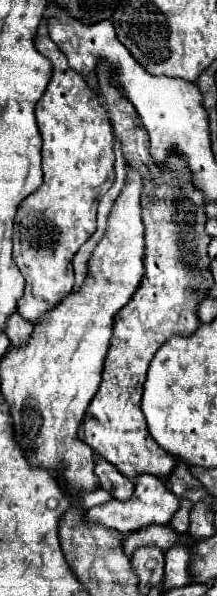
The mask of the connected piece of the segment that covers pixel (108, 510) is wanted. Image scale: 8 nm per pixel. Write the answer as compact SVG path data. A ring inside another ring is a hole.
M138 475L134 495L128 501L110 501L110 503L92 507L84 511L84 521L98 523L98 525L116 529L120 533L128 533L150 523L158 523L158 525L168 523L178 507L180 507L180 499L170 489L166 489L164 483L156 475Z

